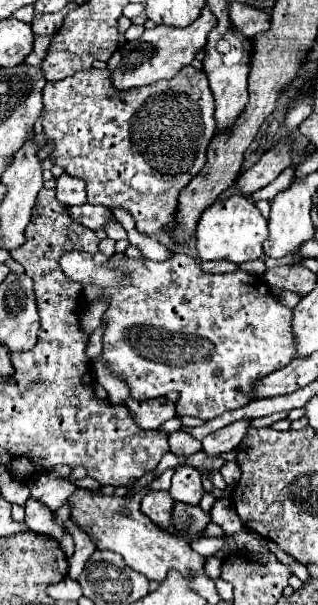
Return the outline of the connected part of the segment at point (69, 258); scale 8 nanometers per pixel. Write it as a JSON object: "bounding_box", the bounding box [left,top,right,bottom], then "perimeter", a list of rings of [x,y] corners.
{"bounding_box":[61,253,295,419],"perimeter":[[[65,253],[61,257],[61,269],[63,273],[73,279],[73,281],[79,281],[83,285],[87,283],[97,283],[97,285],[103,285],[105,287],[105,293],[103,293],[103,299],[111,299],[111,305],[107,307],[105,311],[105,319],[107,319],[107,329],[103,333],[103,361],[107,363],[107,367],[113,371],[113,373],[119,373],[123,375],[123,379],[127,381],[129,389],[131,389],[131,397],[135,399],[151,399],[151,397],[163,397],[167,395],[169,391],[177,391],[181,397],[177,401],[177,415],[189,415],[189,417],[201,417],[201,419],[213,419],[217,415],[221,415],[223,411],[231,411],[231,409],[239,409],[243,405],[247,405],[253,397],[253,385],[257,379],[289,365],[293,359],[295,359],[295,339],[293,339],[293,331],[291,331],[291,317],[293,317],[293,309],[281,305],[269,291],[269,287],[255,275],[249,275],[245,271],[235,271],[235,273],[221,273],[221,275],[215,275],[215,273],[205,273],[201,271],[199,263],[189,257],[189,255],[183,255],[183,253],[175,253],[171,259],[167,261],[149,261],[149,259],[143,259],[143,261],[137,261],[137,259],[125,259],[121,261],[121,265],[117,269],[109,269],[105,263],[101,267],[97,267],[93,263],[93,257],[89,253]]]}

